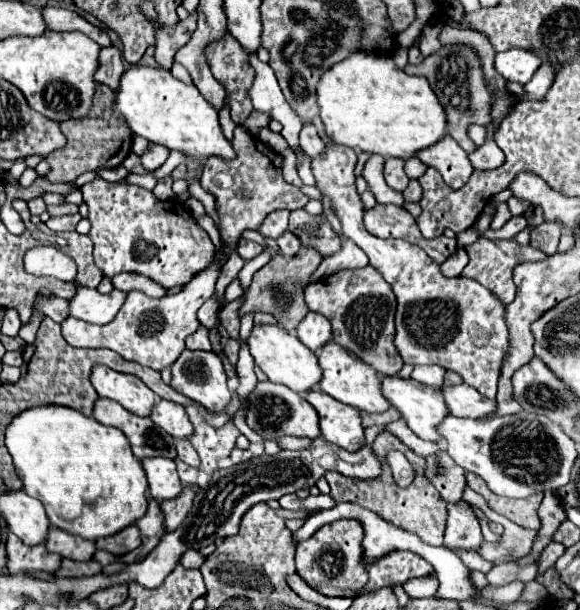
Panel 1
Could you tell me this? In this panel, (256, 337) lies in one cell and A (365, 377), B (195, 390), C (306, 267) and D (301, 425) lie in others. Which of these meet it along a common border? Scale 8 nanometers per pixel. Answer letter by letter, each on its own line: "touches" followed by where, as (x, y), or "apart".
A: touches (320, 370)
B: apart
C: touches (285, 329)
D: touches (285, 386)

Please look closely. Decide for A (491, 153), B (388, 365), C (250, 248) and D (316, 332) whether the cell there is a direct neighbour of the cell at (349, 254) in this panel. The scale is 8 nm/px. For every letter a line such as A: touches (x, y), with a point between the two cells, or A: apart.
A: apart
B: touches (339, 270)
C: apart
D: apart

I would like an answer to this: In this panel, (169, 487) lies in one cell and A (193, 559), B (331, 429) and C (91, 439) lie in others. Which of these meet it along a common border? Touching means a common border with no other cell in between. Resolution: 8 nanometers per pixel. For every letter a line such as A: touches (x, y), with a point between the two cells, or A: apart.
A: apart
B: apart
C: touches (146, 478)

